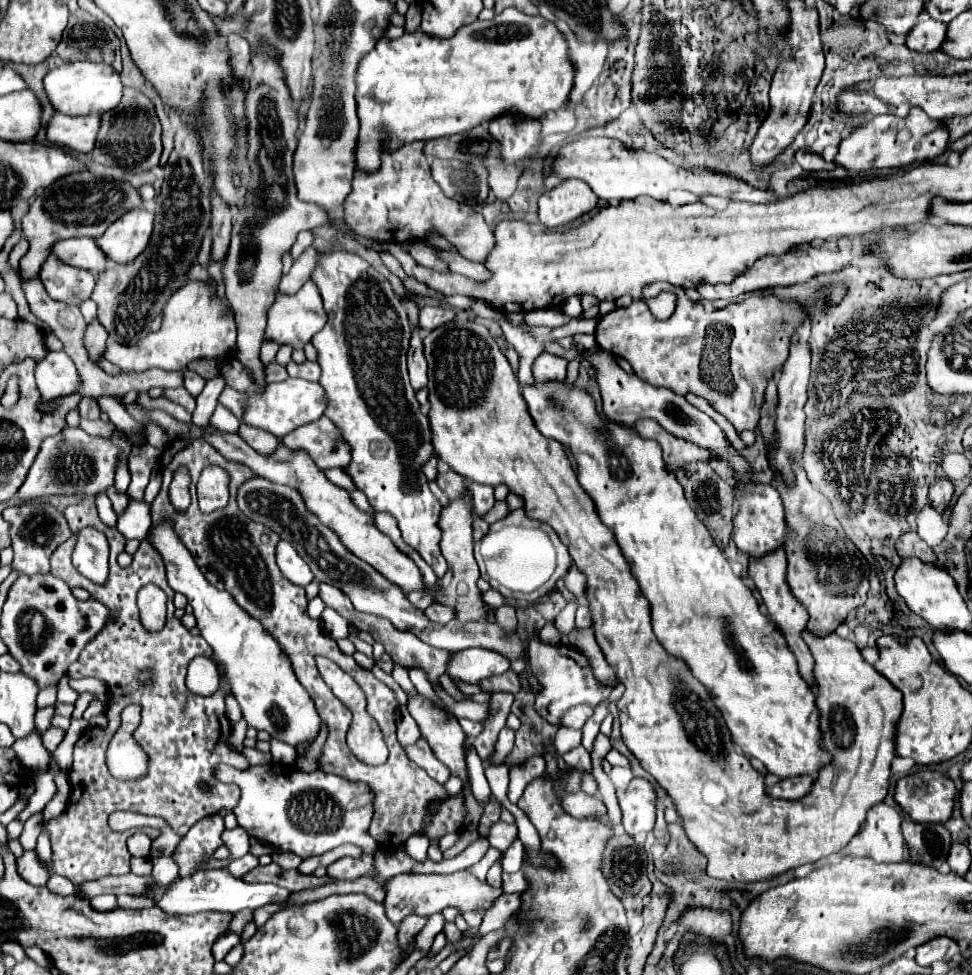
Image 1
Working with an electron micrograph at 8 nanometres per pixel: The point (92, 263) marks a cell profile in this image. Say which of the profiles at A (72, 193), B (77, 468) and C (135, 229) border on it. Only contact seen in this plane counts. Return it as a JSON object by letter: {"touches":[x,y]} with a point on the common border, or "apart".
{"A":{"touches":[71,237]},"B":"apart","C":{"touches":[102,251]}}

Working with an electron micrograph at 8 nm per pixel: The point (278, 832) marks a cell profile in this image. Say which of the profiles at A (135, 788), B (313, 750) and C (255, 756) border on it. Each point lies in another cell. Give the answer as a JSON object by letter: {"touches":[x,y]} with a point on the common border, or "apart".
{"A":{"touches":[230,782]},"B":{"touches":[305,770]},"C":{"touches":[260,764]}}

